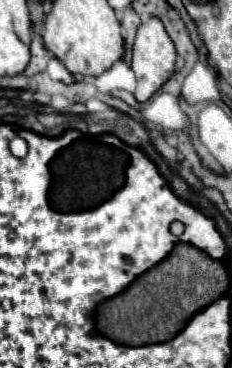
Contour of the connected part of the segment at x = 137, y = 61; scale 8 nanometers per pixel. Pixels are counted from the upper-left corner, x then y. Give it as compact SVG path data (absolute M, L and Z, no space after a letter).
M159 18L141 24L133 44L133 72L137 76L137 102L147 102L175 72L177 52Z

